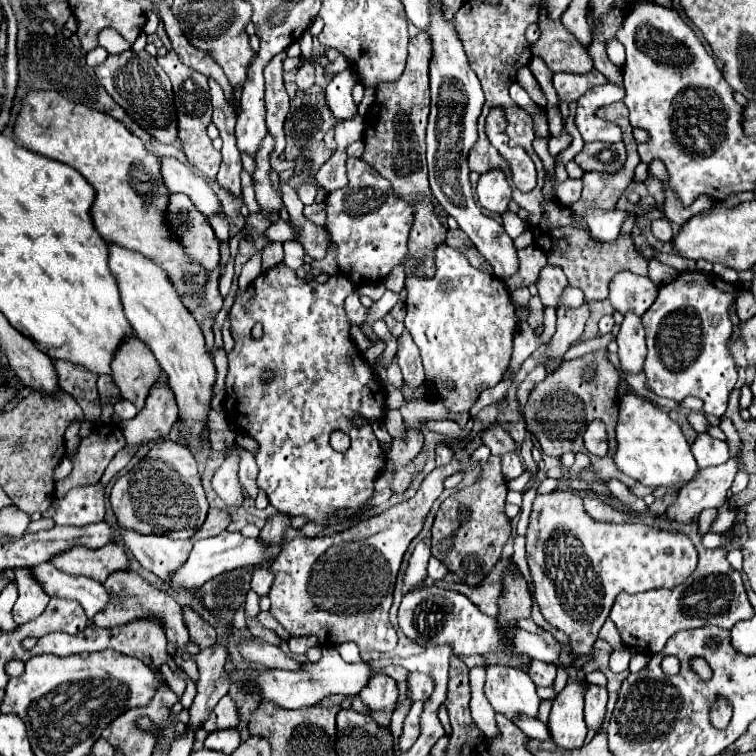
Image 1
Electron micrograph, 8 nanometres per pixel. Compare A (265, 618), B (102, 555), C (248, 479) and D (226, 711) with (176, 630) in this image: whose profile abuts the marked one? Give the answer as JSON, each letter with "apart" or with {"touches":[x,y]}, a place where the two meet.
{"A":"apart","B":{"touches":[116,572]},"C":"apart","D":"apart"}

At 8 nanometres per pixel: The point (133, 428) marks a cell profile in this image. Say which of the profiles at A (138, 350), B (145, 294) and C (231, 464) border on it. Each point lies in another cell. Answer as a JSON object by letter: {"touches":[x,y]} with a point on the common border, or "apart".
{"A":{"touches":[148,394]},"B":{"touches":[174,399]},"C":"apart"}

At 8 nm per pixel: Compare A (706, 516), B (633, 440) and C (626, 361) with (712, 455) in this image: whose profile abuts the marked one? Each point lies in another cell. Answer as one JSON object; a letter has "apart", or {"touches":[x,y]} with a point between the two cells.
{"A":"apart","B":{"touches":[694,457]},"C":"apart"}

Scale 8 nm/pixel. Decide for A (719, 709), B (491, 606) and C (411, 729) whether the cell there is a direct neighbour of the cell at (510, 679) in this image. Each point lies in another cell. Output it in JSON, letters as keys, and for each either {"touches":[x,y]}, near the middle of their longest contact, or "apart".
{"A":"apart","B":"apart","C":"apart"}

